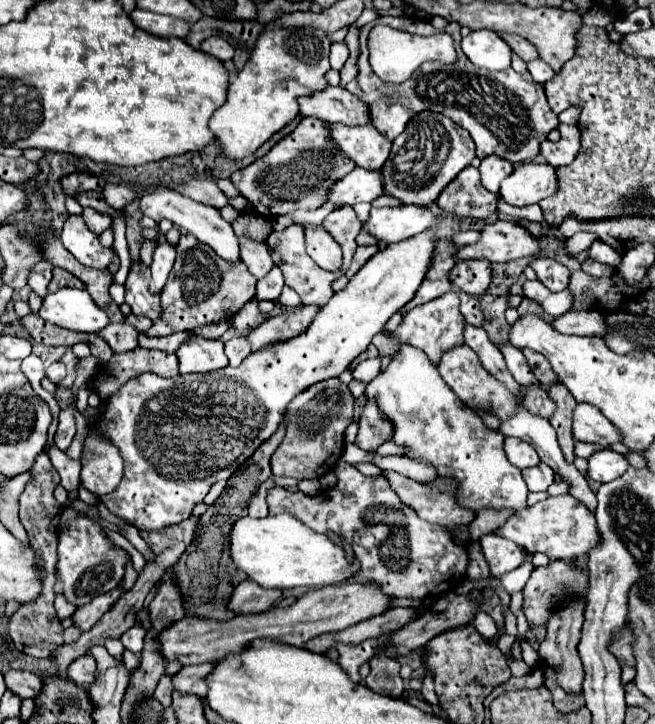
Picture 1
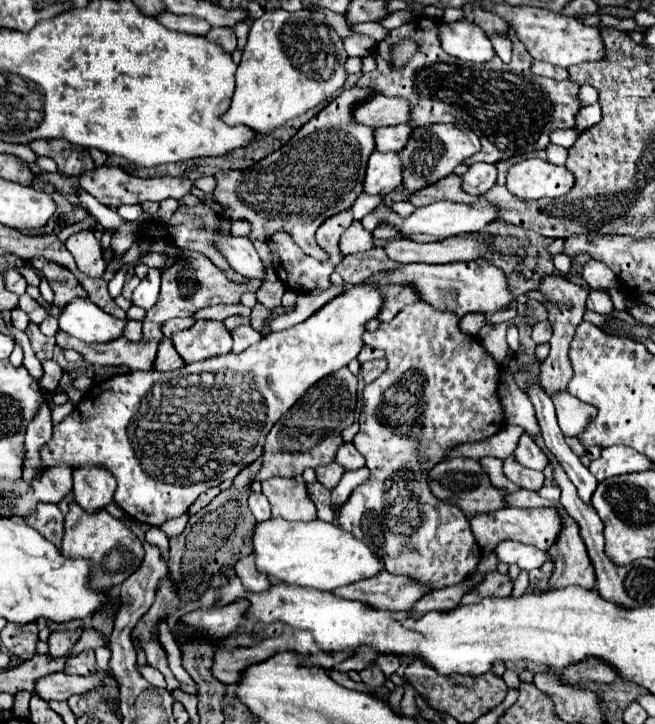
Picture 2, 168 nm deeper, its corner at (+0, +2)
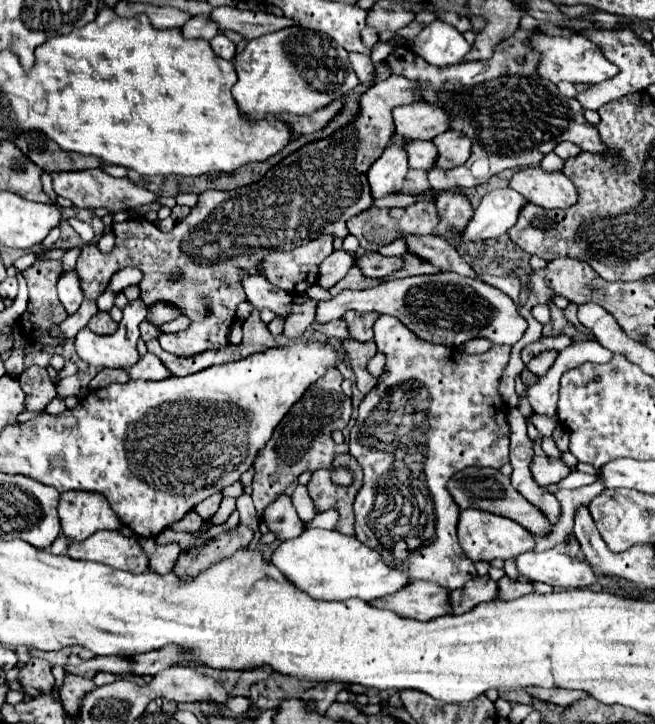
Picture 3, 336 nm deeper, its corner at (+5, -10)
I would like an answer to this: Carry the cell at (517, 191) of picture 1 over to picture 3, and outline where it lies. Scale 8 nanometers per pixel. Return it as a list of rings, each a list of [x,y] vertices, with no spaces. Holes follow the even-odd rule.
[[[538,166],[518,170],[510,188],[542,208],[568,208],[578,198],[574,184],[562,172],[544,172]]]

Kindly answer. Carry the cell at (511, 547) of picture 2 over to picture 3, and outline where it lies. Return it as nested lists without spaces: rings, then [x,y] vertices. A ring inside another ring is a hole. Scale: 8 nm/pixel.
[[[562,550],[526,552],[516,556],[518,572],[536,582],[546,582],[554,588],[580,588],[596,582],[596,574],[584,560],[572,560]]]

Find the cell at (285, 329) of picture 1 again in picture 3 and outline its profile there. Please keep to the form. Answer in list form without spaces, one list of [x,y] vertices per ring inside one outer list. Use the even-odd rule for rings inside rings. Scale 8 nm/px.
[[[454,272],[388,280],[366,290],[344,290],[326,302],[318,302],[314,320],[326,324],[330,320],[338,320],[348,310],[394,316],[422,340],[450,348],[460,346],[472,338],[488,338],[494,344],[512,346],[522,338],[528,326],[526,320],[518,314],[518,308],[510,296],[478,278],[466,278]]]

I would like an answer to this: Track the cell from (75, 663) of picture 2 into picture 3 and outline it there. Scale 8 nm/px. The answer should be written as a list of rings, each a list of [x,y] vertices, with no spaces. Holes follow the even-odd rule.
[[[68,674],[60,686],[60,700],[66,708],[74,708],[80,698],[90,692],[96,684],[90,680],[90,678],[84,678],[84,676],[78,676],[78,674]]]

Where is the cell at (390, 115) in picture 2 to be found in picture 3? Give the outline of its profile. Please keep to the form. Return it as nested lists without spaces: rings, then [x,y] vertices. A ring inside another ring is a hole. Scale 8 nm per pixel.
[[[430,104],[398,106],[392,110],[392,118],[394,118],[396,136],[404,136],[412,140],[432,140],[436,134],[442,134],[448,130],[448,116],[440,108],[432,108]]]

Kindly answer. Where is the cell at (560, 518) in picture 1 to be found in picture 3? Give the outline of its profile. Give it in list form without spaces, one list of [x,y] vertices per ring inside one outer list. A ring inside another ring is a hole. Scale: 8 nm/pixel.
[[[464,510],[460,514],[458,520],[458,538],[460,538],[460,546],[466,552],[466,556],[474,562],[492,562],[494,558],[514,558],[518,554],[524,552],[532,552],[536,546],[536,536],[532,532],[528,532],[526,528],[522,528],[520,524],[516,524],[510,518],[498,516],[498,514],[488,514],[482,510]]]

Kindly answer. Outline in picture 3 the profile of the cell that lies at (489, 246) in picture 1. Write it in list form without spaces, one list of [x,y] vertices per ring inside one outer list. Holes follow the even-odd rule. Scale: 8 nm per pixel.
[[[368,252],[356,258],[356,264],[368,278],[386,278],[392,276],[392,272],[400,270],[404,266],[404,260],[402,256],[382,256],[378,252]]]

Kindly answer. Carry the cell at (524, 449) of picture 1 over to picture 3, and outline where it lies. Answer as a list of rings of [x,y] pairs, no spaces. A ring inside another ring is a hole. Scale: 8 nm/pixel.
[[[534,456],[530,462],[530,472],[540,486],[550,486],[558,484],[564,476],[568,476],[570,468],[564,462],[548,456]]]

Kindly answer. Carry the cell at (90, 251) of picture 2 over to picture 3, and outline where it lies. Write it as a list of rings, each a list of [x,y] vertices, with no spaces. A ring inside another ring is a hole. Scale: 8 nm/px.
[[[68,270],[60,276],[58,280],[58,298],[64,304],[68,314],[74,314],[78,306],[84,300],[84,290],[82,290],[82,280],[76,270]]]

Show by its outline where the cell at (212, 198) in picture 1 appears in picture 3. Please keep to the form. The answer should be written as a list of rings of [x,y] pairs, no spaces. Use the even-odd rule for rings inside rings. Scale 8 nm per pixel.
[[[100,168],[80,170],[80,172],[58,172],[58,174],[52,174],[52,180],[54,180],[54,192],[68,198],[76,208],[106,208],[110,210],[110,214],[116,214],[116,212],[124,212],[158,200],[158,194],[136,186],[128,178],[114,178]]]

